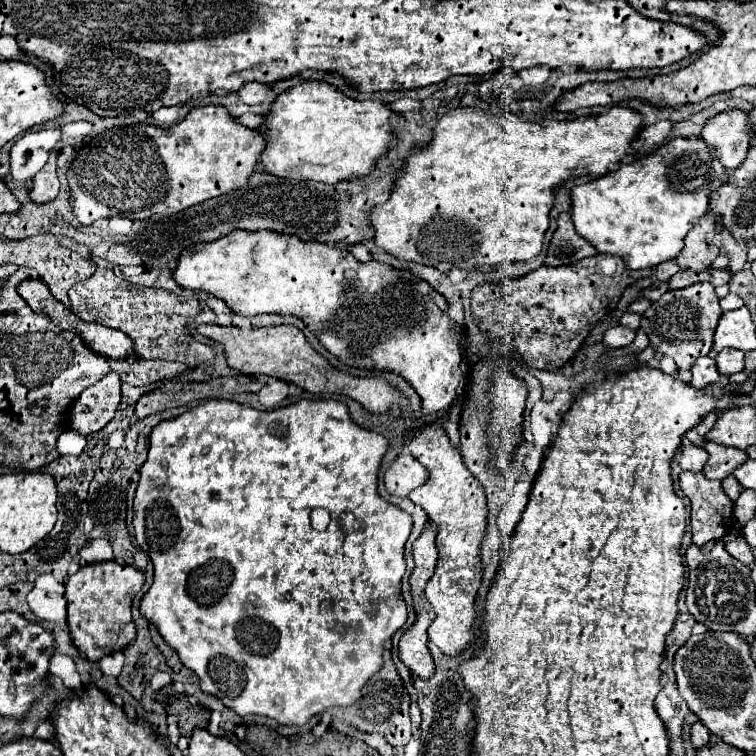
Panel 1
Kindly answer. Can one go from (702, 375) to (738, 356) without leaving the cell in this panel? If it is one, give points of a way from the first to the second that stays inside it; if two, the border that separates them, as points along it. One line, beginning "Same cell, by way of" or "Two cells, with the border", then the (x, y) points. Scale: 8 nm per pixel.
Two cells, with the border (715, 355), (715, 361), (719, 373), (724, 378)

